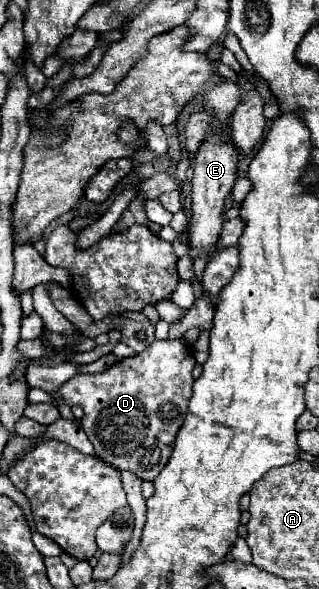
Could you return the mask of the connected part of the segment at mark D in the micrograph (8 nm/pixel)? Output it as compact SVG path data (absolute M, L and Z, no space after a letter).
M156 340L138 356L124 358L114 366L110 366L106 372L76 374L60 388L60 396L64 398L64 402L82 406L84 418L80 422L88 440L94 446L94 454L100 460L104 460L106 464L118 470L130 470L142 480L152 482L166 466L172 454L174 438L184 422L188 400L192 396L194 366L196 366L196 358L192 346L188 346L182 340Z

